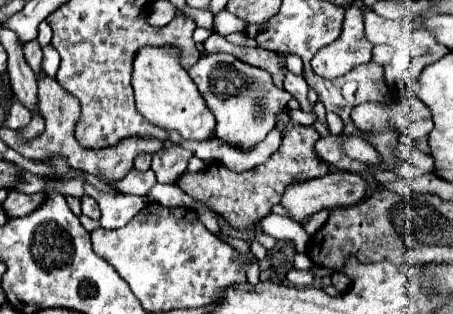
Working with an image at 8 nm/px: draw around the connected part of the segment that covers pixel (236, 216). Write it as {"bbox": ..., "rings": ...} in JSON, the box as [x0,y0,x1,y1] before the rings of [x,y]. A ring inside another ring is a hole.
{"bbox":[179,111,329,231],"rings":[[[285,111],[279,115],[277,127],[283,133],[283,143],[275,151],[275,155],[271,155],[263,165],[245,173],[231,173],[229,169],[225,169],[221,163],[215,161],[205,173],[185,173],[179,181],[179,187],[187,195],[209,203],[219,215],[223,215],[223,219],[233,229],[241,231],[253,229],[257,221],[261,221],[265,215],[271,213],[273,205],[281,203],[281,197],[289,185],[317,179],[329,173],[329,165],[325,161],[319,161],[313,153],[313,145],[319,139],[313,127],[293,125],[285,115]]]}

